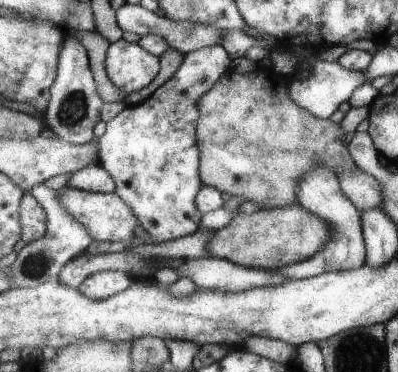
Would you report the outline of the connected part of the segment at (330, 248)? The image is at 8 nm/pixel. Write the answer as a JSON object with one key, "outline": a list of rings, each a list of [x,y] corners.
{"outline":[[[317,164],[313,170],[309,170],[300,180],[298,199],[299,203],[308,211],[329,222],[333,234],[326,242],[326,245],[314,256],[309,257],[307,260],[278,268],[277,272],[283,273],[290,279],[303,280],[324,272],[353,270],[367,263],[362,212],[344,193],[338,174],[332,168]]]}

